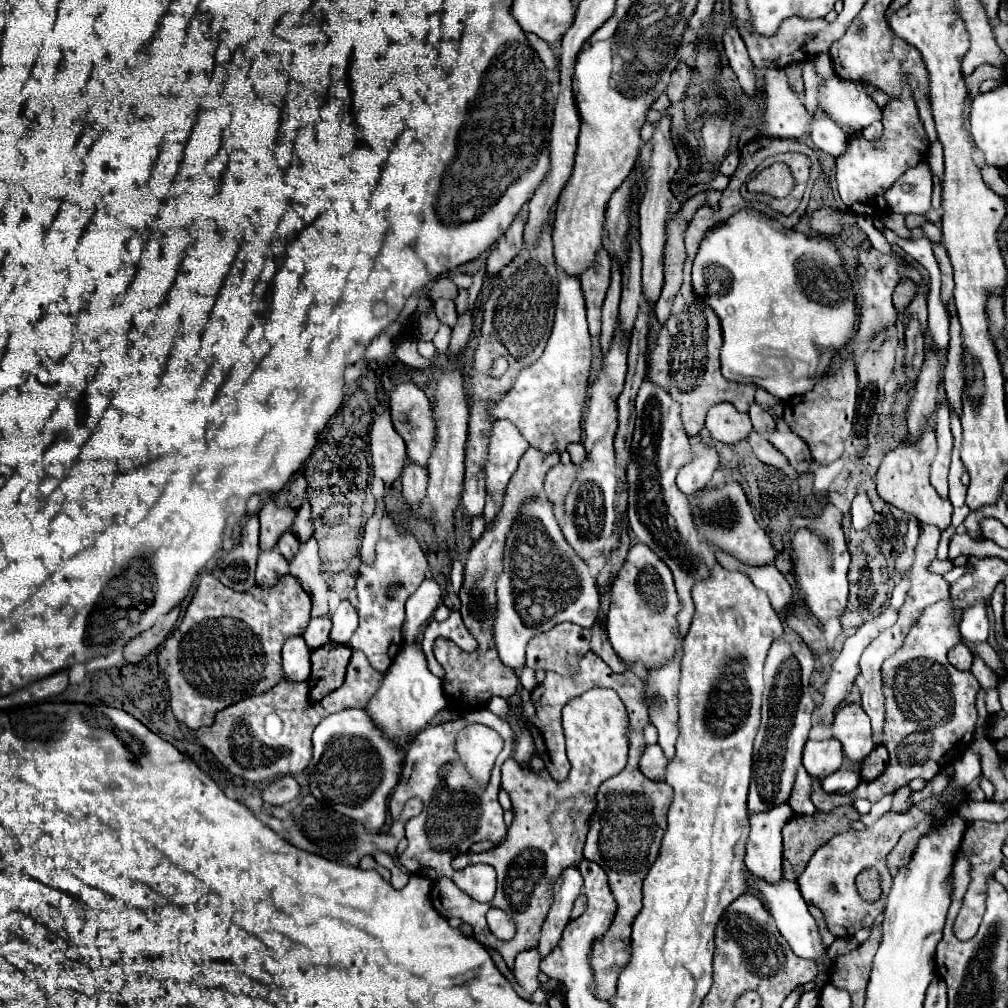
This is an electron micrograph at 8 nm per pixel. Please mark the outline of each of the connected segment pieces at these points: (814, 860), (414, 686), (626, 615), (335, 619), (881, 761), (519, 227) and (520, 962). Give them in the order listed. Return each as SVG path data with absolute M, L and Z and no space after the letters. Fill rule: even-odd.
M931 796L931 798L911 806L907 812L887 812L883 818L879 818L875 822L875 826L869 826L865 830L853 830L851 828L851 830L831 838L821 848L817 848L817 852L811 856L805 872L799 876L797 882L799 882L803 898L807 902L815 904L823 912L827 926L835 938L849 938L861 928L865 928L865 930L871 928L875 918L885 910L885 894L891 890L891 882L893 882L889 868L885 866L885 856L899 842L901 834L915 828L923 818L931 818L931 826L943 824L949 816L955 814L957 804L961 800L965 800L965 798L955 798L953 802L947 802L941 796ZM863 868L877 868L879 876L881 876L883 896L881 896L881 900L877 900L873 904L865 902L855 888L855 876Z
M417 644L405 646L397 654L397 658L385 674L381 688L367 704L367 712L373 718L373 722L385 732L387 738L391 738L401 748L409 742L411 732L425 728L425 724L439 712L439 708L447 708L443 680L429 672L427 660Z
M635 544L633 548L629 548L627 560L611 586L611 608L609 608L607 624L605 624L609 642L613 650L617 652L617 656L623 660L623 664L633 668L635 662L641 662L649 670L649 668L661 668L665 660L671 660L677 640L679 640L677 636L677 612L679 610L681 610L681 604L673 586L671 570L645 544Z
M343 600L331 616L329 640L333 644L349 644L355 630L357 630L357 612L347 600Z
M877 746L863 762L861 762L861 778L863 780L873 780L881 776L881 772L887 766L887 750L885 746Z
M519 214L515 218L511 228L503 234L503 238L489 252L489 256L487 256L487 276L489 278L493 278L501 268L505 268L505 264L509 264L509 260L513 260L513 256L517 256L517 252L521 250L523 226L525 226L523 216L525 214Z
M537 948L519 952L515 958L513 974L515 974L519 986L525 990L527 1000L531 1000L531 994L539 988L539 978L537 978L539 976L539 962L541 962L541 956L539 956Z

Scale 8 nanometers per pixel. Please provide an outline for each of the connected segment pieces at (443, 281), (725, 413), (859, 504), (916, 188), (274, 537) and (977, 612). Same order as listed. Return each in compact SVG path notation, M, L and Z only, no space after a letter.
M437 278L435 284L433 284L433 288L431 288L429 298L431 298L431 300L437 300L437 298L455 300L455 298L457 298L457 292L459 292L459 288L457 288L449 278Z
M727 402L717 404L709 410L705 428L709 430L713 440L719 440L725 444L739 442L747 438L749 432L753 430L749 416L743 412L737 412L733 404L727 404Z
M859 492L853 498L853 502L851 502L851 520L853 520L855 530L863 530L863 528L867 528L871 524L873 508L871 508L871 502L869 502L865 492Z
M921 162L889 186L885 202L893 214L925 214L931 208L931 190L931 170L925 162Z
M269 500L263 510L259 512L259 522L261 522L261 536L259 536L259 546L261 550L269 550L277 546L277 540L281 538L281 532L289 532L293 524L295 512L285 506L277 508L273 500Z
M977 602L973 608L969 608L965 612L963 622L961 622L961 636L963 636L965 644L971 648L971 652L973 652L973 644L987 642L989 612L987 612L987 606L983 602Z

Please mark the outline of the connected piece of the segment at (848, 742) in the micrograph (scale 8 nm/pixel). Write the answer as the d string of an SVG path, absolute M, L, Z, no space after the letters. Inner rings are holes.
M847 704L839 708L831 730L833 738L841 742L843 756L849 762L861 762L875 748L871 740L871 722L869 716L863 712L861 704Z

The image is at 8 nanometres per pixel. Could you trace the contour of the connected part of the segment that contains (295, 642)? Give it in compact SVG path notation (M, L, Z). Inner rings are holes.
M293 636L285 642L281 650L281 664L283 664L283 676L289 678L291 682L297 680L307 680L311 674L309 666L311 650L307 648L305 640L301 636Z

